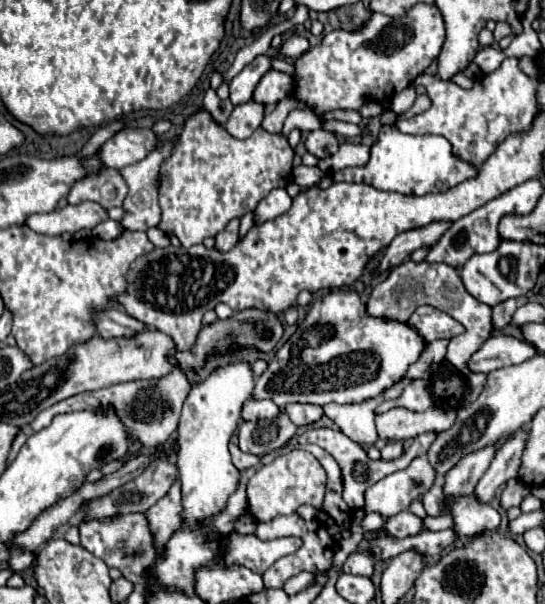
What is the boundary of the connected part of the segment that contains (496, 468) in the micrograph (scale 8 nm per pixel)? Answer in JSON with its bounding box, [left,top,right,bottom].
[475,429,529,503]

